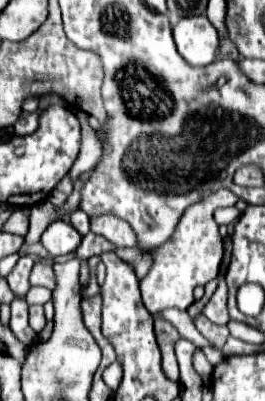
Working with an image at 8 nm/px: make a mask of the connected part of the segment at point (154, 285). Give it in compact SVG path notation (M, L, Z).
M221 188L219 192L213 192L207 198L203 198L203 202L189 206L181 216L179 226L173 232L173 238L151 252L155 258L153 268L147 274L147 278L141 280L143 304L151 314L161 312L165 308L187 310L195 302L193 290L197 286L205 286L219 274L223 258L223 238L219 234L217 222L213 220L213 212L223 206L233 206L237 204L237 200L239 198L231 190Z

